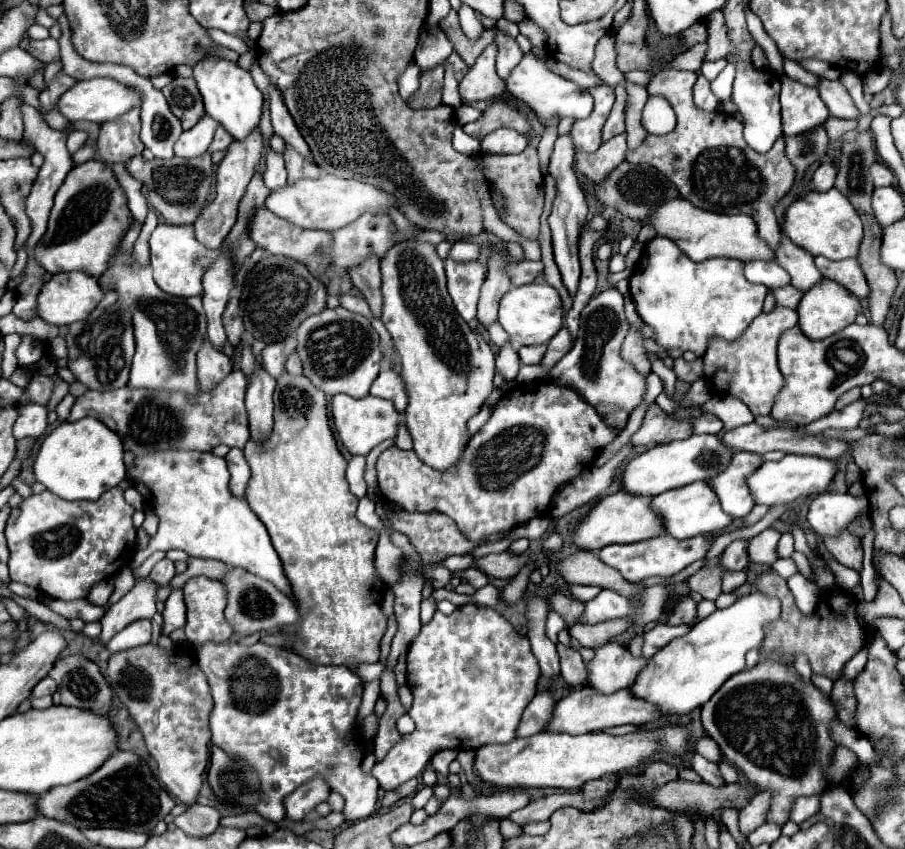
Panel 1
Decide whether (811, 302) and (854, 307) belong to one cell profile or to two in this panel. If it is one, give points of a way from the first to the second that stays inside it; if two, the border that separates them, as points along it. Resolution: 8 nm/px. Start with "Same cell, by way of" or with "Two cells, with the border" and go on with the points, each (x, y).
Same cell, by way of (832, 302)

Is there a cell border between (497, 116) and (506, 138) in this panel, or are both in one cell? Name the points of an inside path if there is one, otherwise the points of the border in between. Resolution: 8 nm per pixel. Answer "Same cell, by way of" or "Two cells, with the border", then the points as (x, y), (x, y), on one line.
Two cells, with the border (480, 141), (489, 132), (502, 127), (512, 128), (527, 137)

